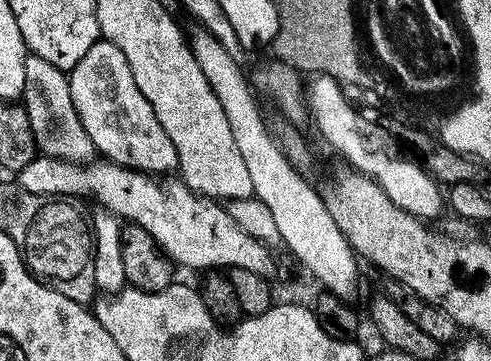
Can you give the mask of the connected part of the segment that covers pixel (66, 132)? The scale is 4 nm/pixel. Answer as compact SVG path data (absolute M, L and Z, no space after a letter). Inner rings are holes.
M27 56L20 101L28 115L34 148L39 154L77 163L89 162L95 156L92 139L88 139L88 131L84 131L84 123L80 123L80 115L72 103L70 78L63 70L52 67L52 63L39 57Z

